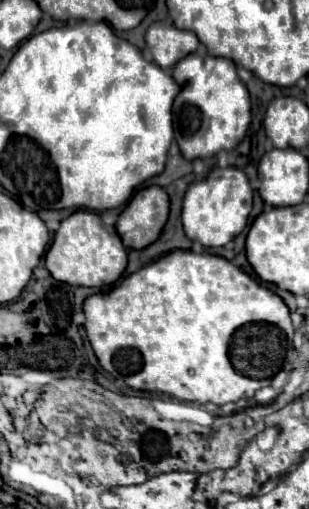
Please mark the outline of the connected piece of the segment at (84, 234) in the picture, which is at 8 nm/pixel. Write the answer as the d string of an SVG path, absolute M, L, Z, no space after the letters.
M76 211L68 219L62 221L60 229L54 235L54 241L46 253L46 269L56 281L68 283L68 285L82 285L82 287L104 287L118 281L118 277L124 273L128 263L128 253L116 235L116 231L102 223L102 219L92 211Z

